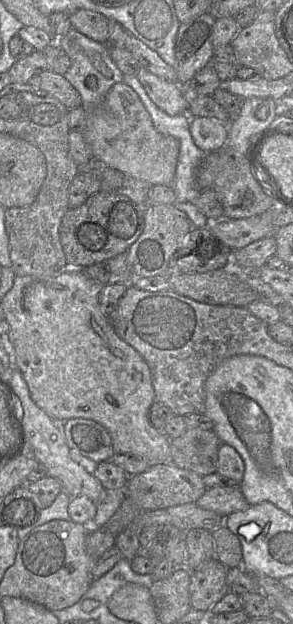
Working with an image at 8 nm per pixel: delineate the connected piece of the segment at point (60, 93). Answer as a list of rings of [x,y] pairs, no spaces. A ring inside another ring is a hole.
[[[46,71],[33,76],[28,84],[47,92],[68,109],[82,106],[82,98],[79,92],[63,75],[54,73],[53,71]]]

